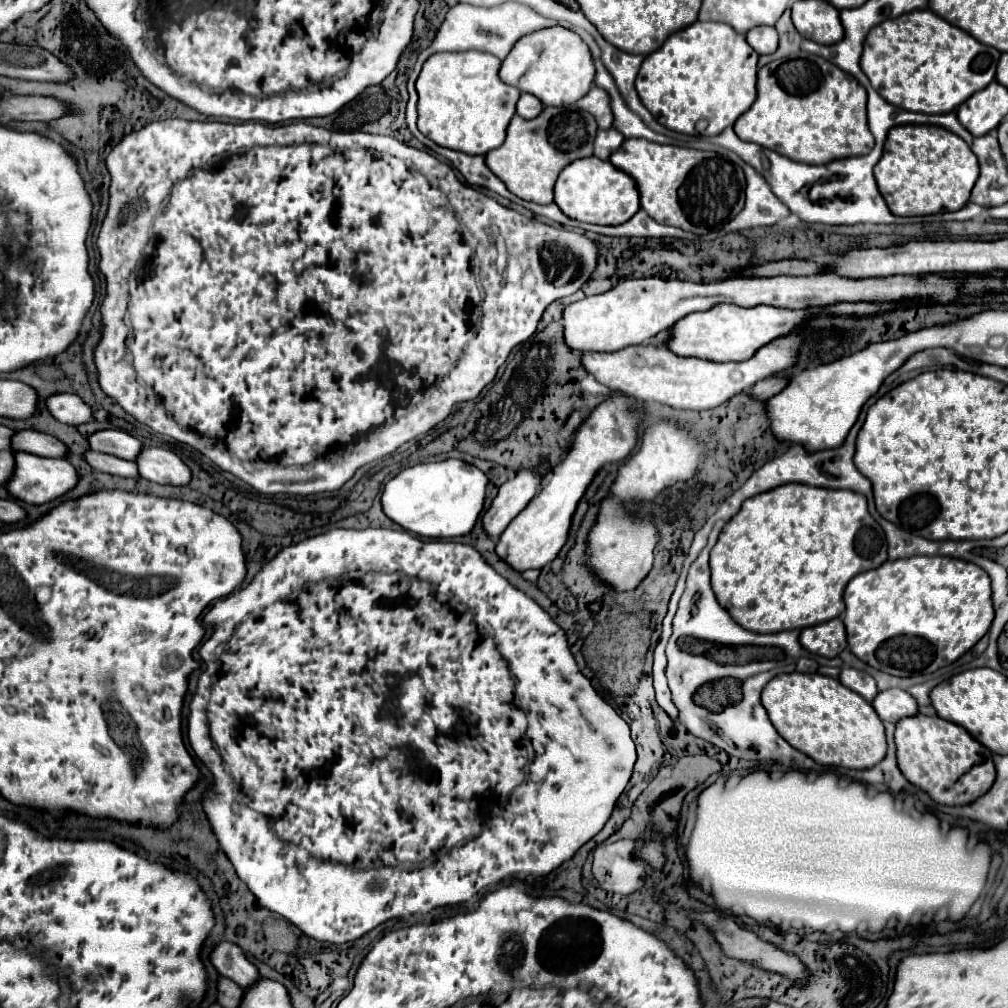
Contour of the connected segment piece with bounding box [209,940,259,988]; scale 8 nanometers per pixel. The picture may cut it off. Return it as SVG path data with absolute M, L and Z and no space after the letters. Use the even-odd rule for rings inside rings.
M221 940L213 948L209 958L211 958L211 964L217 968L219 974L231 978L241 988L247 988L249 984L253 984L259 978L257 968L245 958L245 952L233 942Z

